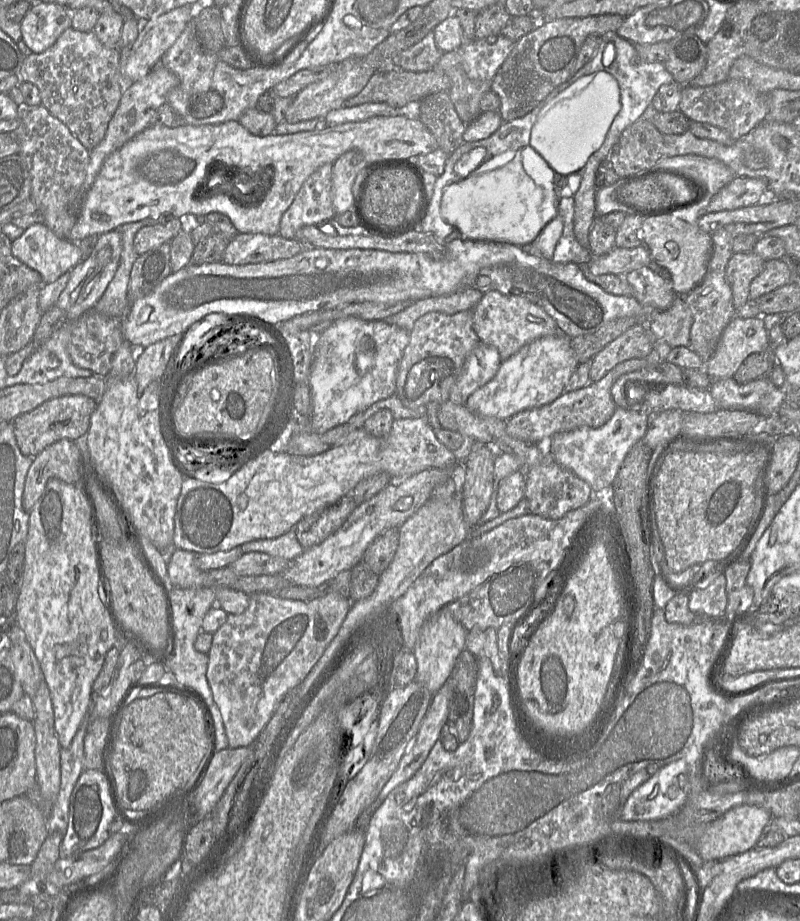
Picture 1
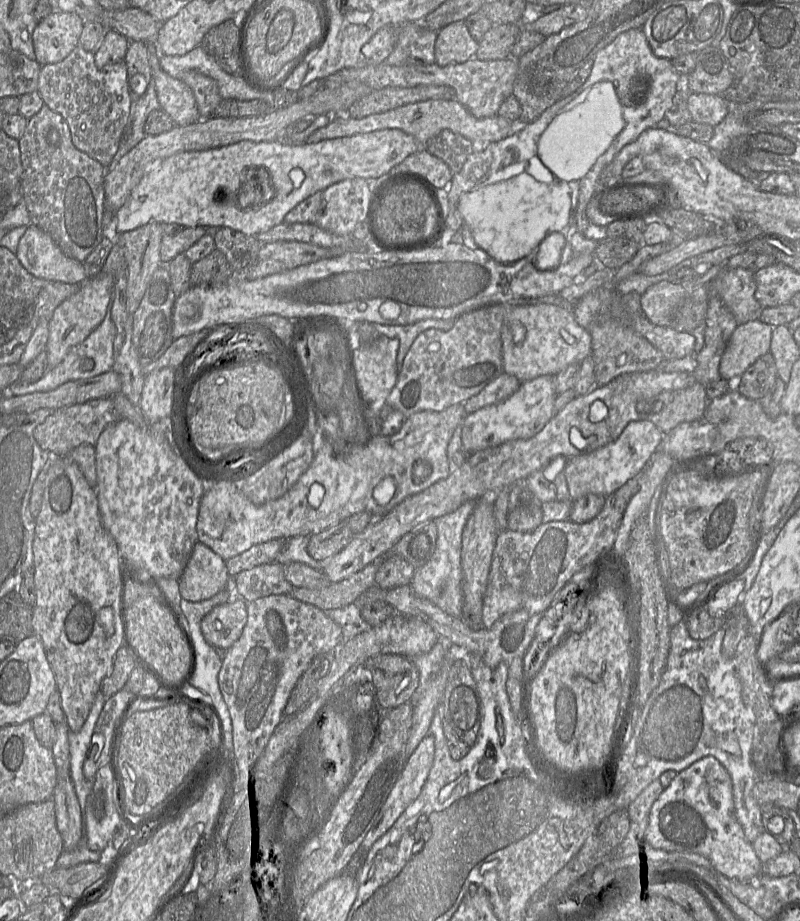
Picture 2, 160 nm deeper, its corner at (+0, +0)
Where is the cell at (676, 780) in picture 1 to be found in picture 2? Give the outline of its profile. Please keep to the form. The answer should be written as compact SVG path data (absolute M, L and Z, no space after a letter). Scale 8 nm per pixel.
M712 756L704 757L694 762L692 765L690 765L688 768L684 769L683 771L677 773L677 775L672 780L670 785L664 788L663 792L657 798L657 800L653 803L650 809L649 830L650 830L650 837L663 850L665 851L687 851L687 852L700 854L708 858L711 861L711 864L713 865L714 869L719 874L722 874L729 879L738 879L740 881L754 881L758 878L758 876L762 872L762 862L756 855L752 843L749 842L747 838L745 837L745 833L740 823L737 821L734 815L733 788L732 788L731 777L729 773L727 772L727 770L724 768L724 766L716 758Z

